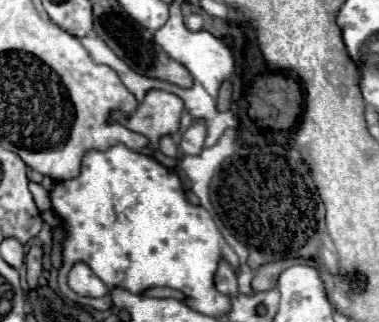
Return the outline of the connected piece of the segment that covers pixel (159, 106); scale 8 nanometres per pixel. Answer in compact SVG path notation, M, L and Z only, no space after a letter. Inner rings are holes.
M149 90L145 94L145 100L139 104L137 112L129 118L121 118L121 122L129 130L147 136L151 140L153 156L165 166L169 166L171 160L157 150L157 142L161 136L175 134L179 130L179 120L183 110L185 106L179 96L165 90Z

